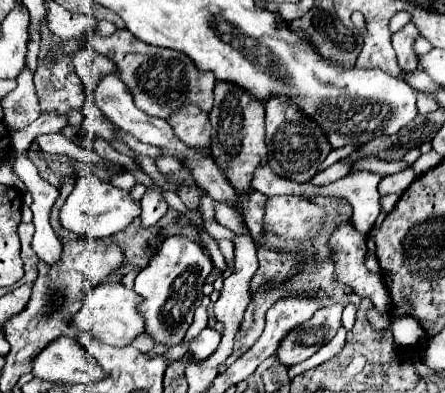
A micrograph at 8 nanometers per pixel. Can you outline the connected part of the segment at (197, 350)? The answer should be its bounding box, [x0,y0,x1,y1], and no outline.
[189,327,221,359]

